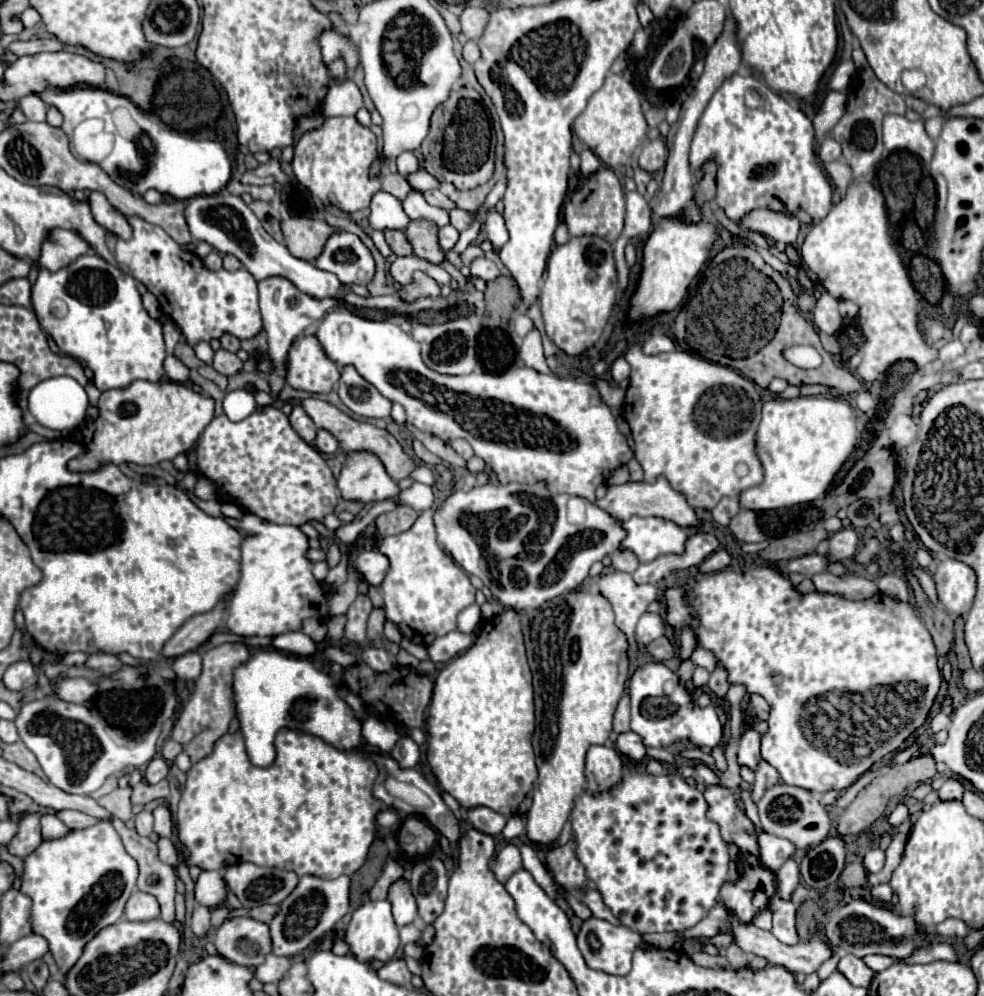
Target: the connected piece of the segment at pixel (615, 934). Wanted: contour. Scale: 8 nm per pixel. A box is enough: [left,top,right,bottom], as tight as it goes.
[577,917,641,975]

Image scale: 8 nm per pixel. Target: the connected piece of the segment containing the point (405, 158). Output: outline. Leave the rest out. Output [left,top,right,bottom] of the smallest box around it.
[399,151,419,175]

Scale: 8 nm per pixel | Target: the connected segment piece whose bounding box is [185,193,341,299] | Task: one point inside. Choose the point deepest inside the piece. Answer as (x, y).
(224, 221)

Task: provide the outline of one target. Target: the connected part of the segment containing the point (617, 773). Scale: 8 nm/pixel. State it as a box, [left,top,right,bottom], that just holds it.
[587,745,623,795]

